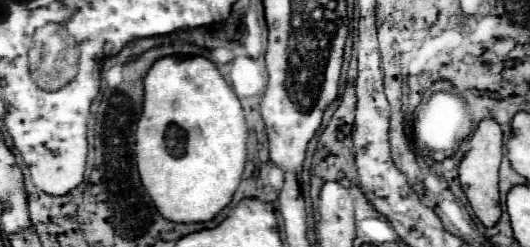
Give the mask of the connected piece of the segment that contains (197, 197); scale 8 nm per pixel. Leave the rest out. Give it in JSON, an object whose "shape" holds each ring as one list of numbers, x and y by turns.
{"shape":[[168,55,158,59,144,77,144,109,136,129,136,164,144,189,168,221,198,223,214,219,232,199,246,165,248,127,240,99,220,75,218,67,202,57]]}

